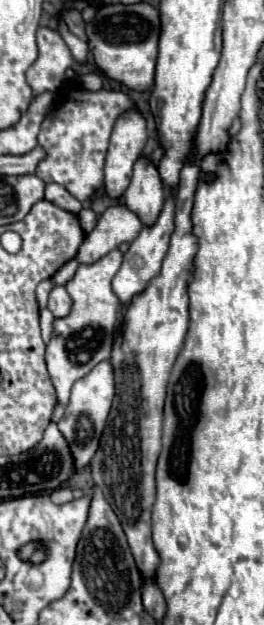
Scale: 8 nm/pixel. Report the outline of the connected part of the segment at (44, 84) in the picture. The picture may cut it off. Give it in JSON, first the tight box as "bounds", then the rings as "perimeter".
{"bounds":[26,27,72,95],"perimeter":[[[38,27],[36,43],[38,59],[26,73],[28,83],[34,95],[40,95],[44,91],[54,93],[64,81],[64,71],[72,65],[72,53],[58,35],[58,31],[48,27]]]}

